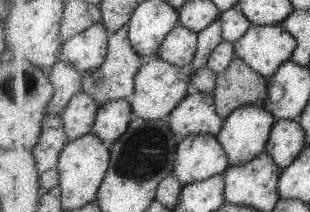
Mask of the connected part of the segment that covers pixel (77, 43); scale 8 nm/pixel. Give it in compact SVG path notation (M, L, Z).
M100 21L64 43L63 54L78 71L97 70L106 61L110 32Z

